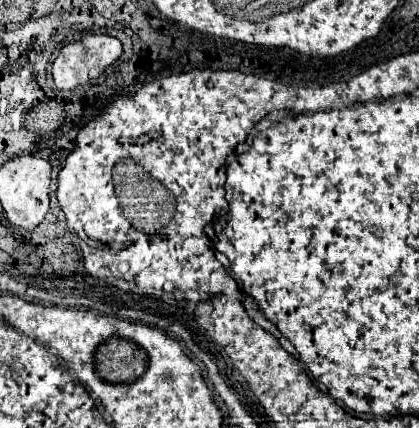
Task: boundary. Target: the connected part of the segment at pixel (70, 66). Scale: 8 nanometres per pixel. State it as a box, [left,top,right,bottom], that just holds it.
[51,34,123,90]

